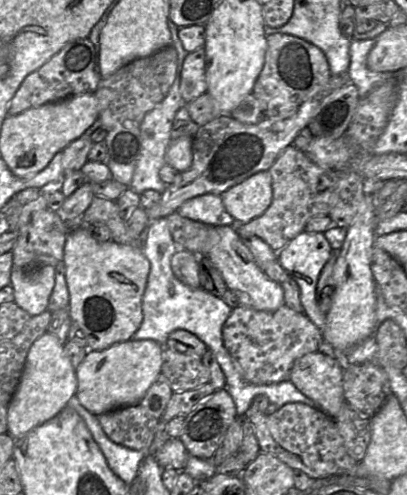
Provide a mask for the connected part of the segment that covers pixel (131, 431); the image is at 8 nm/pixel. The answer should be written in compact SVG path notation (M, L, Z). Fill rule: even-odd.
M161 373L138 404L101 414L97 416L98 421L107 437L114 443L133 450L148 449L172 394L168 379Z

